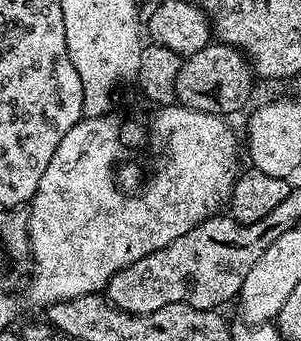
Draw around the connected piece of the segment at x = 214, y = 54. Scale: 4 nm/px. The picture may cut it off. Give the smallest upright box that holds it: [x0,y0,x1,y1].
[176,42,254,114]

